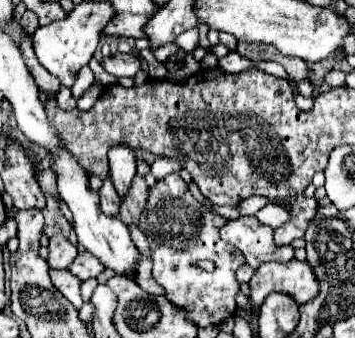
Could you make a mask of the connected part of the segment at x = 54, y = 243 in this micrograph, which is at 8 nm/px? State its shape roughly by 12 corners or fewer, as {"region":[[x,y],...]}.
{"region":[[62,233],[50,237],[48,265],[68,267],[78,249]]}

